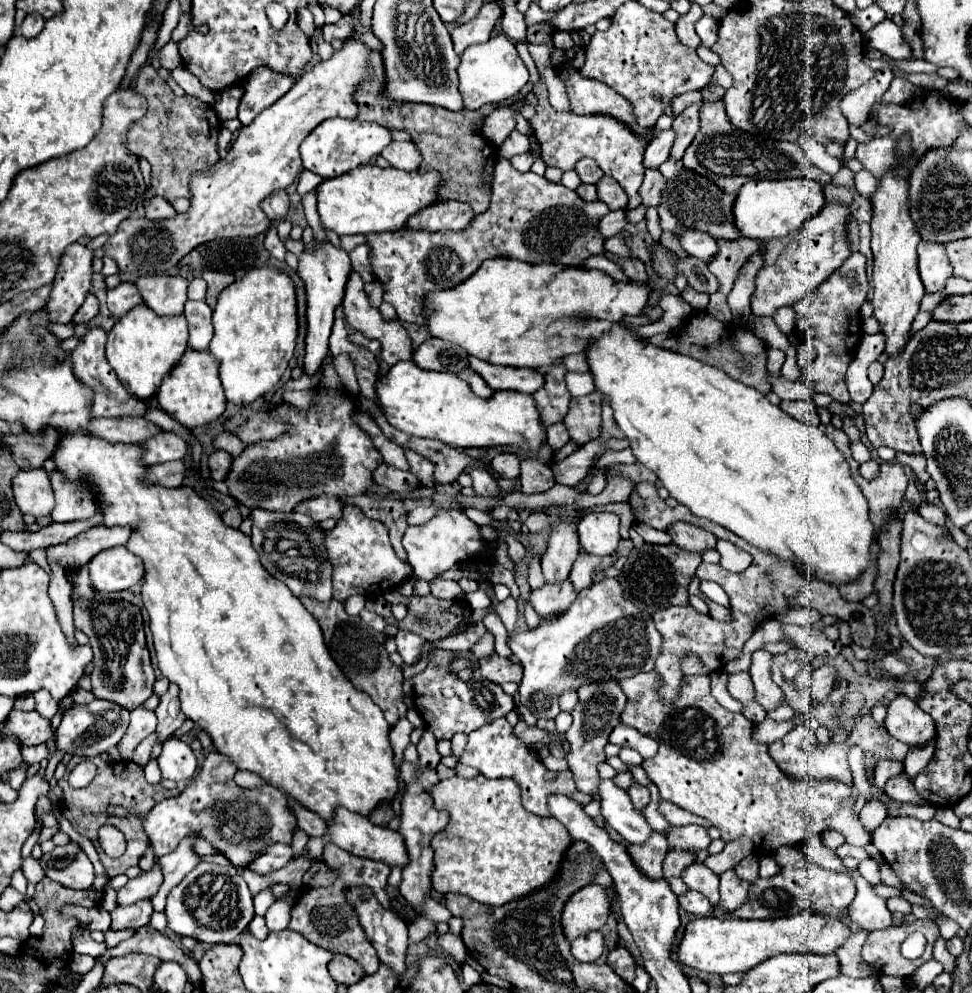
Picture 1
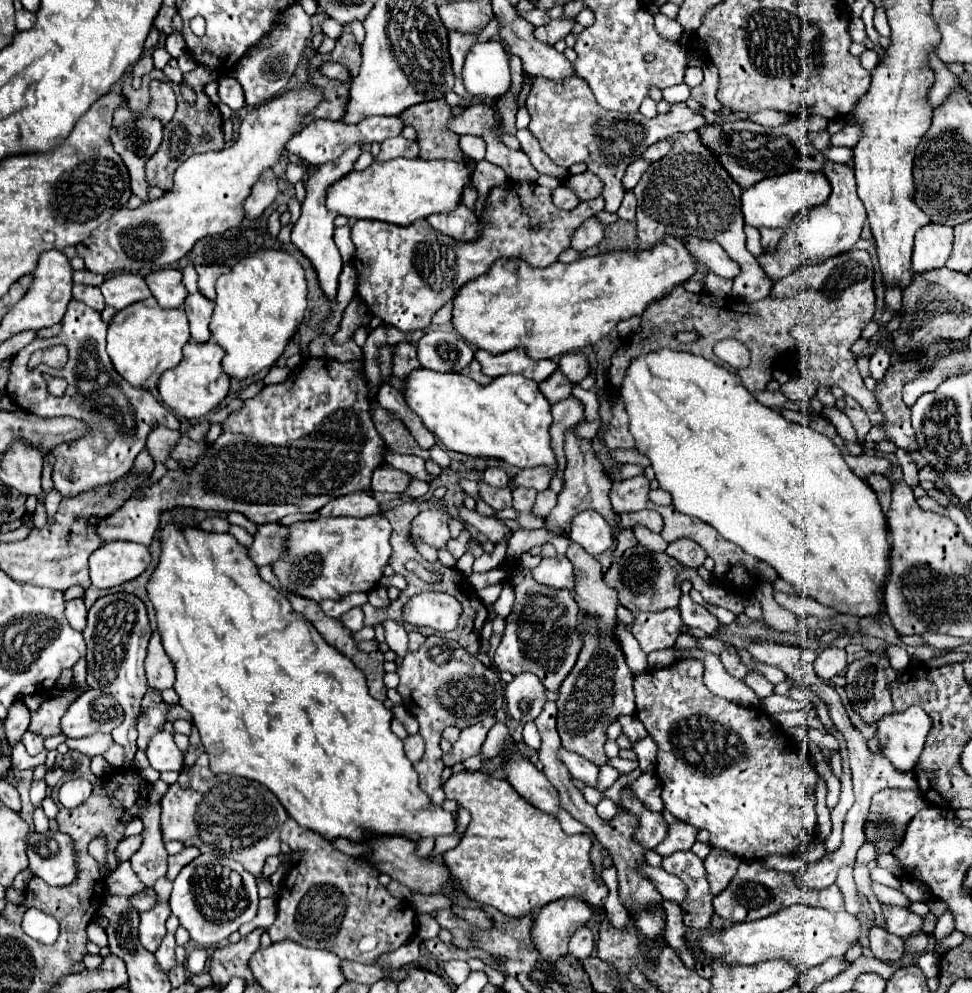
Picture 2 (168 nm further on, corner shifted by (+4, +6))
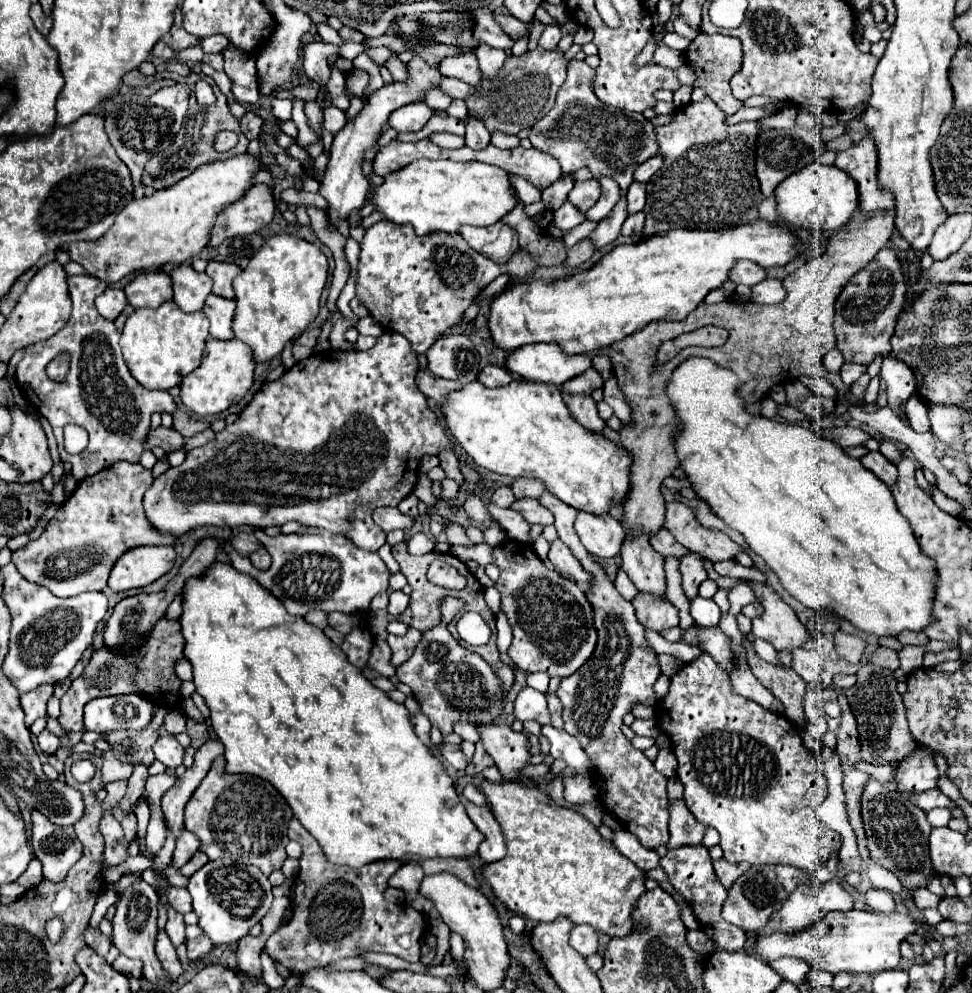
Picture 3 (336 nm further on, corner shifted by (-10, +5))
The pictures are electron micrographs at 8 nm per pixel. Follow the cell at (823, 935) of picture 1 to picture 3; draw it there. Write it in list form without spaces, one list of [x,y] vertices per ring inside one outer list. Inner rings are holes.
[[[834,911],[826,915],[820,923],[794,931],[794,933],[770,933],[760,935],[754,941],[754,951],[768,963],[782,957],[798,957],[808,961],[816,969],[830,973],[856,971],[856,973],[876,973],[884,969],[896,969],[900,963],[900,941],[914,933],[916,921],[904,913],[868,913],[868,911]]]

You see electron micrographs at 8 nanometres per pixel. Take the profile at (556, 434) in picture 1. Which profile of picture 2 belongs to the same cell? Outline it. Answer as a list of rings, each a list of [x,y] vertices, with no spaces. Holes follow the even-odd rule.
[[[570,396],[558,404],[552,406],[552,416],[554,416],[554,424],[550,428],[550,436],[552,436],[552,448],[558,454],[558,464],[566,466],[566,458],[564,458],[564,432],[566,428],[570,428],[572,424],[580,422],[584,418],[584,404]]]

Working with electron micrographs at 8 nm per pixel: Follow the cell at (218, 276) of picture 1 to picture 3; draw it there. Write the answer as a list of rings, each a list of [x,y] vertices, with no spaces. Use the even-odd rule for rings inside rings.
[[[210,261],[206,267],[206,273],[214,279],[214,287],[212,293],[220,295],[224,299],[234,299],[234,291],[232,291],[232,279],[240,273],[242,269],[238,265],[232,263],[216,263]]]

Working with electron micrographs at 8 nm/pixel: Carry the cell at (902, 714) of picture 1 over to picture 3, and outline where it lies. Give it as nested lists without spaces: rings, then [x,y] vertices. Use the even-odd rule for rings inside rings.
[[[918,745],[896,767],[896,781],[902,793],[932,789],[938,785],[938,777],[934,751],[924,745]]]

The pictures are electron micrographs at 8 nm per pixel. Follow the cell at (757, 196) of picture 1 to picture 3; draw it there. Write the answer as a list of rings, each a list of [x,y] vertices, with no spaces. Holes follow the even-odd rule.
[[[812,163],[802,171],[796,171],[790,177],[786,177],[776,187],[774,197],[776,197],[776,211],[780,219],[784,219],[784,223],[810,231],[838,229],[858,209],[856,181],[848,173],[836,169],[834,165],[830,167],[822,163]]]

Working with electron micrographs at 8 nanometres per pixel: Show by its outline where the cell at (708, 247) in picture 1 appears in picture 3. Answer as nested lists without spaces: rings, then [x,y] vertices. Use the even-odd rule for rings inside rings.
[[[746,259],[736,261],[736,265],[730,271],[730,281],[742,283],[748,287],[752,287],[764,279],[766,279],[766,271],[760,265],[754,265],[752,261],[746,261]]]

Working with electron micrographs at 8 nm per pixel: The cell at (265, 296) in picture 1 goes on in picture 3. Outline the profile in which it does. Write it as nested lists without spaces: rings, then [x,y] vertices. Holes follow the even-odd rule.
[[[292,235],[270,237],[250,259],[248,267],[234,279],[234,339],[252,347],[256,363],[278,357],[286,343],[316,319],[326,277],[328,261],[316,245]]]

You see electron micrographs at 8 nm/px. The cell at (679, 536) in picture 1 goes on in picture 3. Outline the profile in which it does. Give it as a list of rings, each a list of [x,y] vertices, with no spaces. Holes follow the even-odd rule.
[[[690,551],[680,559],[680,573],[682,573],[682,589],[688,595],[688,599],[694,599],[698,595],[700,583],[708,577],[704,569],[704,557],[700,553]]]

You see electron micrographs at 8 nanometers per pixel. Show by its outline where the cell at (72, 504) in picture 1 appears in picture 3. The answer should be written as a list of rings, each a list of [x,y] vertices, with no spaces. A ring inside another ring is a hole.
[[[80,275],[68,277],[68,287],[72,299],[72,317],[68,325],[60,329],[60,333],[56,333],[54,337],[28,347],[26,355],[16,365],[14,379],[24,399],[42,417],[48,419],[58,439],[60,457],[72,463],[72,475],[82,481],[104,469],[110,469],[114,463],[120,461],[138,463],[142,451],[146,449],[152,413],[174,413],[178,405],[168,391],[148,391],[128,371],[118,345],[120,331],[114,327],[114,321],[104,319],[94,307],[94,297],[106,289],[106,283],[90,275]],[[62,351],[70,353],[72,365],[66,381],[54,383],[46,377],[44,369],[50,359],[54,359]],[[104,421],[112,421],[112,429],[108,429]],[[66,423],[76,423],[84,427],[90,435],[88,447],[80,455],[68,455],[64,451],[62,429]]]

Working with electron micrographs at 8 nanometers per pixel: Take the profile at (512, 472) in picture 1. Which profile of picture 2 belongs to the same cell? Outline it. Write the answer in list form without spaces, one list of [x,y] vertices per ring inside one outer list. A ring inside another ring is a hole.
[[[488,468],[488,470],[484,472],[482,480],[484,480],[486,484],[490,484],[490,486],[496,486],[496,488],[506,488],[506,486],[510,484],[510,478],[508,478],[506,472],[500,470],[500,468]]]

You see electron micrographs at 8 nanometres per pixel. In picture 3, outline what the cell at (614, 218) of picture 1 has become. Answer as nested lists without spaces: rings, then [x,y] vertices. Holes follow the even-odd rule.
[[[582,239],[574,247],[570,247],[566,265],[580,265],[580,263],[584,263],[584,261],[588,261],[594,255],[594,251],[596,251],[596,247],[592,245],[592,241],[590,239]]]

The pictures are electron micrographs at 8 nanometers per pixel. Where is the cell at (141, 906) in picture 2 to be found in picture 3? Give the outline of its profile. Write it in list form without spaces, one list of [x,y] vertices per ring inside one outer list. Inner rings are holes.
[[[168,887],[166,889],[166,897],[168,897],[168,905],[172,909],[176,909],[178,913],[190,913],[192,911],[192,901],[190,901],[190,893],[182,887]]]

